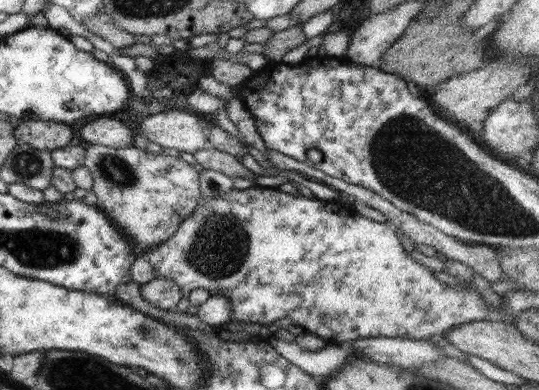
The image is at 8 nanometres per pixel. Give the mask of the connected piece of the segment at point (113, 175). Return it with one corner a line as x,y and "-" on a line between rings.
86,145
86,155
83,167
86,167
94,183
92,191
98,197
98,206
112,221
113,224
127,235
127,238
136,247
144,250
148,246
156,246
170,239
177,232
179,223
186,219
203,201
199,173
193,165
178,157
164,154
155,155
136,146
120,149
105,145

